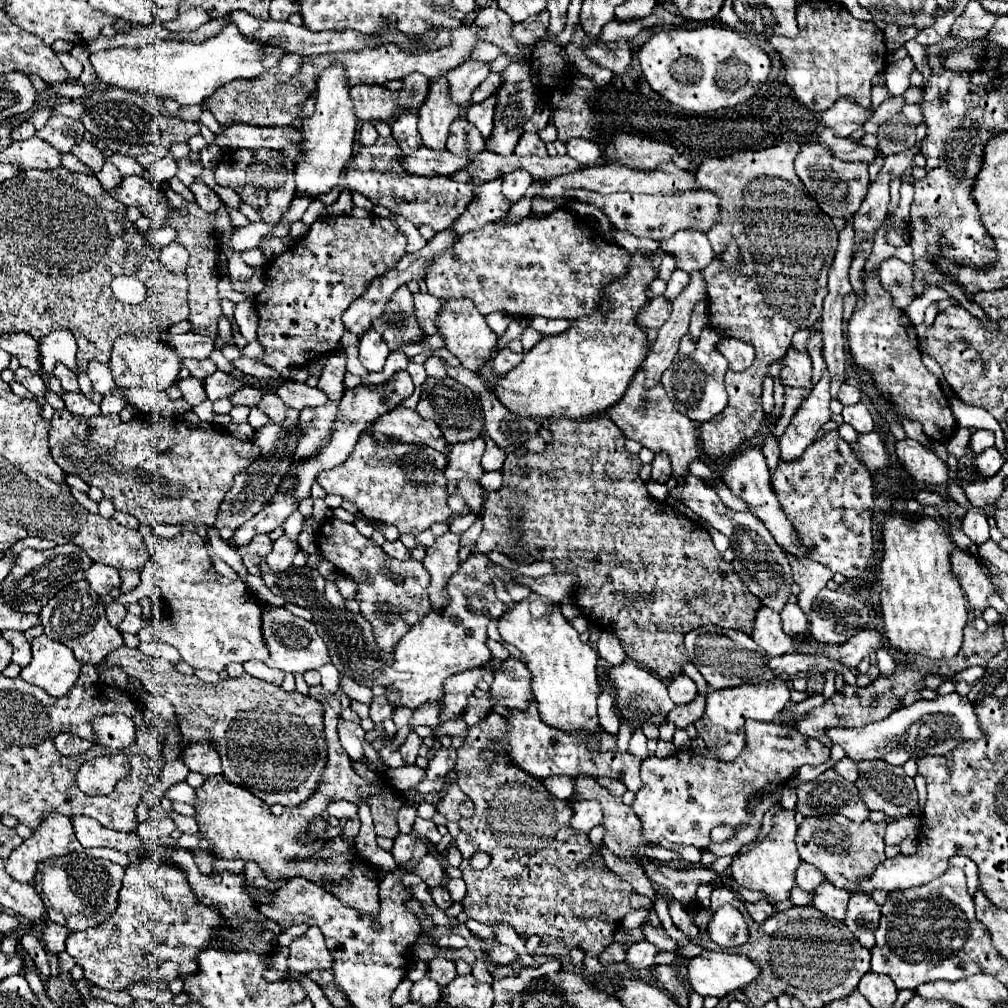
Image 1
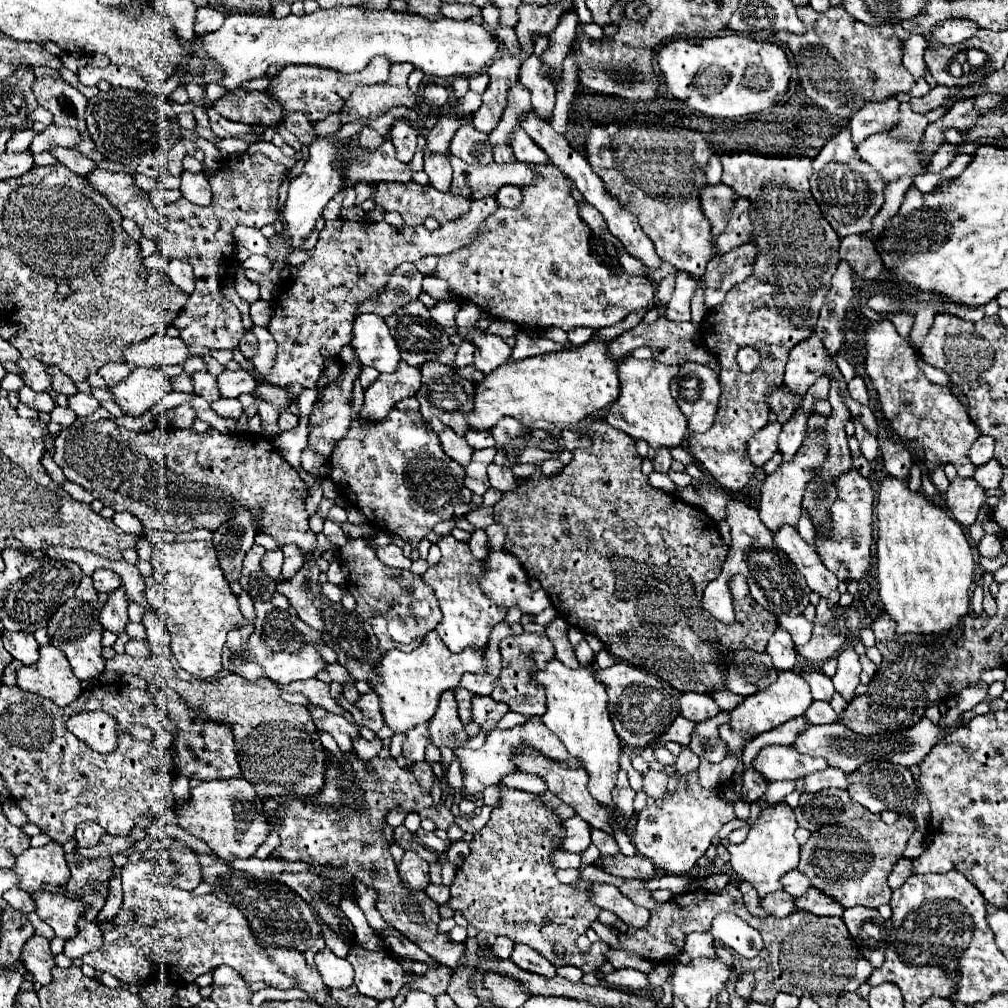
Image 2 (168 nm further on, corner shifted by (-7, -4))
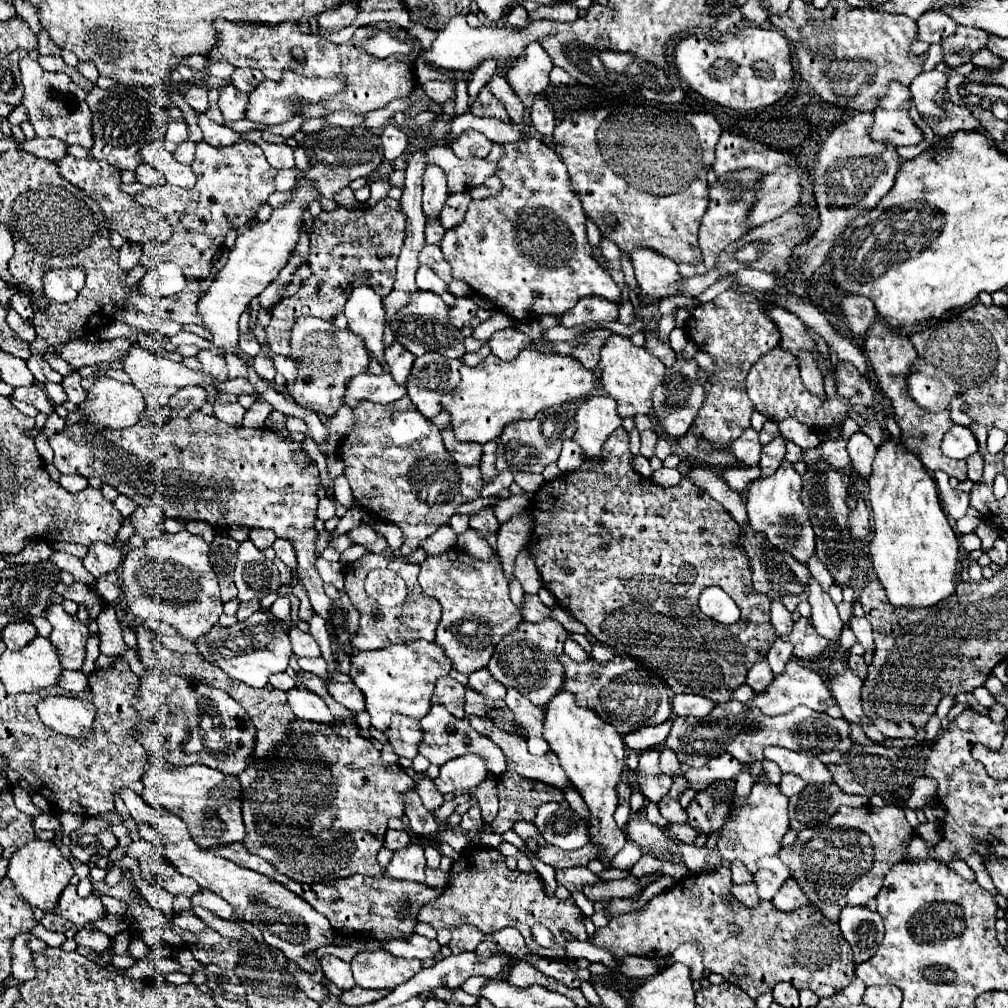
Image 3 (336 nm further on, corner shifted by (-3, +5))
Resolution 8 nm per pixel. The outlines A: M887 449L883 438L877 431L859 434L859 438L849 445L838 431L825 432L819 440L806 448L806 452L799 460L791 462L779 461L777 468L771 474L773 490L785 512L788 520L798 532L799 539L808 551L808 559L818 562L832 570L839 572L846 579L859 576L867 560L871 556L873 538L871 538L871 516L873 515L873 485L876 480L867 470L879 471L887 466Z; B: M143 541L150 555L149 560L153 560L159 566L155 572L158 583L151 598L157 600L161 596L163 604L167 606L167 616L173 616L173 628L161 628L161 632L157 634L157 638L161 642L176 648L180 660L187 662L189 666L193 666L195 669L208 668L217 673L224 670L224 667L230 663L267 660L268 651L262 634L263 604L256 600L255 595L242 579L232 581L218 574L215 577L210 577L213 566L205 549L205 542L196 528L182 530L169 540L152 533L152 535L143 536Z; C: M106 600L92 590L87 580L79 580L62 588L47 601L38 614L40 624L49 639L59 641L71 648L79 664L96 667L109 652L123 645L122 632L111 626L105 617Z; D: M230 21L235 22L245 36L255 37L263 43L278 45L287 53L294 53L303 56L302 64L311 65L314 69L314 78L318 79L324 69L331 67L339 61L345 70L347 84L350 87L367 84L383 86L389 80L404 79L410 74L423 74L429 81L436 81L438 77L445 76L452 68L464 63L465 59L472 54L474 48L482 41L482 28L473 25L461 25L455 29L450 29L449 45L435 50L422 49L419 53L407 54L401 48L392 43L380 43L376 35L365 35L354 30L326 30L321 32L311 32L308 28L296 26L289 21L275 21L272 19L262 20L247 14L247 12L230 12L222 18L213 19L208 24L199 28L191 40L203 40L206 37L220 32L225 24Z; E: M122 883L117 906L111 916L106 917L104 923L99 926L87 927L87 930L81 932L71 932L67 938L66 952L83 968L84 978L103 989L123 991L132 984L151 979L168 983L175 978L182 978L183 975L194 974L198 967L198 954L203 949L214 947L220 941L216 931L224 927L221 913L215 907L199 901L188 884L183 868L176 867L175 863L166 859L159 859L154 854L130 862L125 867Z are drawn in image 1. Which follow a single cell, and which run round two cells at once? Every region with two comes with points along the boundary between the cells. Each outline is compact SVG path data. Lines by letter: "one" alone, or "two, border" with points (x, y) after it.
A: two, border (850, 446), (850, 450), (864, 465), (866, 470)
B: one
C: one
D: two, border (380, 43), (377, 47), (363, 50), (329, 51), (325, 54), (303, 56)
E: one

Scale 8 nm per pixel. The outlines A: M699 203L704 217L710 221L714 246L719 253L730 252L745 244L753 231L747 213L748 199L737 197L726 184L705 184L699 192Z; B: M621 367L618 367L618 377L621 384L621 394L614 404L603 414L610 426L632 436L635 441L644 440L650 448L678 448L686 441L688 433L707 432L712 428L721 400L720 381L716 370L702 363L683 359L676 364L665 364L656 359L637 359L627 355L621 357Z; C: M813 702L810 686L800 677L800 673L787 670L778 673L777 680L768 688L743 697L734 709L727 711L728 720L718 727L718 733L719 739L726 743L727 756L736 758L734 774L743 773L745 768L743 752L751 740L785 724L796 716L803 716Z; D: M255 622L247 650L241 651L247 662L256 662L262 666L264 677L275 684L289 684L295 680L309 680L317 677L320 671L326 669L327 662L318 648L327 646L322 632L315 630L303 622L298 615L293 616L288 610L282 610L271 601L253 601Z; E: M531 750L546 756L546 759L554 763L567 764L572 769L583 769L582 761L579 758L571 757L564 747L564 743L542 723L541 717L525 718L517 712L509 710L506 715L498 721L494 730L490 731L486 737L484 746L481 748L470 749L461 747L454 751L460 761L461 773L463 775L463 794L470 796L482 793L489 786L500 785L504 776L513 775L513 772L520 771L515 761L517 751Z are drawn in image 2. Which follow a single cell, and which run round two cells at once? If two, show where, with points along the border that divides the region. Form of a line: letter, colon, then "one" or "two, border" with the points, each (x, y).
A: two, border (736, 196), (730, 205), (725, 227), (714, 238)
B: two, border (688, 360), (679, 368), (669, 383), (670, 395), (686, 418), (688, 432)
C: one
D: one
E: two, border (526, 720), (510, 729), (495, 728)

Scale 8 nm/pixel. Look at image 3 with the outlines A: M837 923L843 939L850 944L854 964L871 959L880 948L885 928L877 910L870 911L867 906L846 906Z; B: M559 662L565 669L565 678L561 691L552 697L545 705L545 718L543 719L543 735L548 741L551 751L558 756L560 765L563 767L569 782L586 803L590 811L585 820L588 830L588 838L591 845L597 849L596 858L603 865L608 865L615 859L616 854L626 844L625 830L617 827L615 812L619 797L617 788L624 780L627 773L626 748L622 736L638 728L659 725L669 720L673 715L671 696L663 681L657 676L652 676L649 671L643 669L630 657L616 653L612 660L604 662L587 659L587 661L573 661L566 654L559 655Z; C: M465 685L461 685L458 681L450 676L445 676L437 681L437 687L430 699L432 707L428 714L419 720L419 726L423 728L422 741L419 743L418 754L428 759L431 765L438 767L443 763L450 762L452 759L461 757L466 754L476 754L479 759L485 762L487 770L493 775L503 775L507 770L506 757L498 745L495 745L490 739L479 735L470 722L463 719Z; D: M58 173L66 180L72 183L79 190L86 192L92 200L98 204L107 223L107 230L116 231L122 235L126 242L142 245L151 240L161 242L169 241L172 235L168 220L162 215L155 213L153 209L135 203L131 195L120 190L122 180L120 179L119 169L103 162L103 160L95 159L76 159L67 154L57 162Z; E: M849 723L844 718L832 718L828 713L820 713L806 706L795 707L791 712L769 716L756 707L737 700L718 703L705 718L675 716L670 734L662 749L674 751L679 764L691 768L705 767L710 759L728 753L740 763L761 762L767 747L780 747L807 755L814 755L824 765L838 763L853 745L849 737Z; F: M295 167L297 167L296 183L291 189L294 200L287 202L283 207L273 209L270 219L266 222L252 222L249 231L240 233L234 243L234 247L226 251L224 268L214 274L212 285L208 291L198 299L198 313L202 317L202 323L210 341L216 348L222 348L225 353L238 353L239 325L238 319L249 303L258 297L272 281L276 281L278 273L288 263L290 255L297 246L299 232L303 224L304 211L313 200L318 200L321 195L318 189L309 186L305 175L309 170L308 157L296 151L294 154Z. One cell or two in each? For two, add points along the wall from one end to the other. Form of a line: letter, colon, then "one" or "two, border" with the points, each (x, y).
A: one
B: two, border (562, 689), (569, 692), (578, 705), (589, 707), (621, 736)
C: two, border (432, 706), (434, 704), (441, 704), (454, 717), (462, 718)
D: one
E: one
F: one

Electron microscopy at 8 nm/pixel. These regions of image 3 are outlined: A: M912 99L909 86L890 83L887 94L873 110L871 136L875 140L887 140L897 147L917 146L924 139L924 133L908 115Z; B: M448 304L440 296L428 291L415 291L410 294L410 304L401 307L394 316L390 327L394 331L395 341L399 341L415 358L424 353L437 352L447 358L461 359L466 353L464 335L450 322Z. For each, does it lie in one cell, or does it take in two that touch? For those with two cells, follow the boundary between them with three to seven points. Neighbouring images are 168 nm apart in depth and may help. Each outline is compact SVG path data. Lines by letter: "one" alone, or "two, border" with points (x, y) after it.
A: one
B: one

